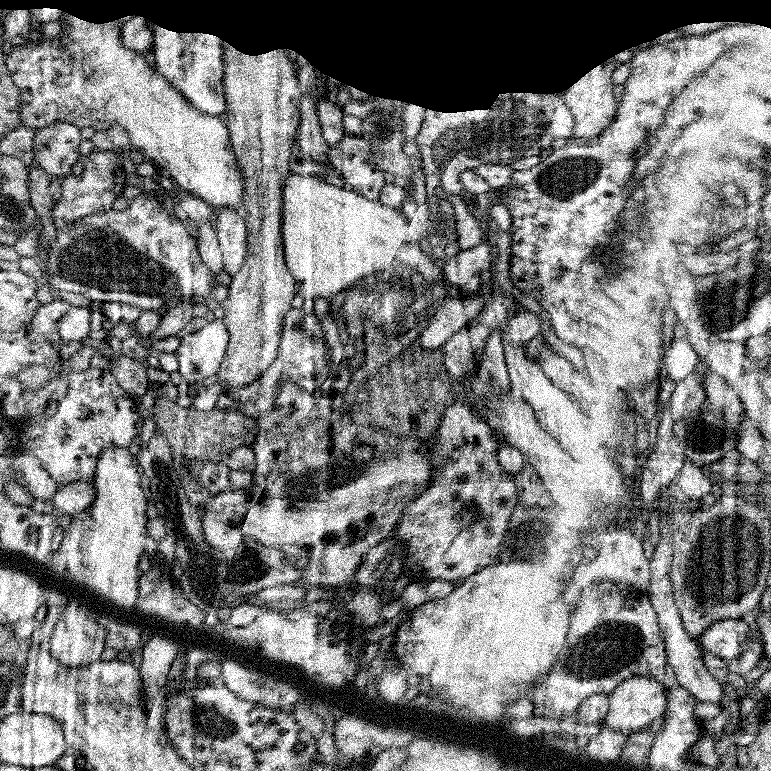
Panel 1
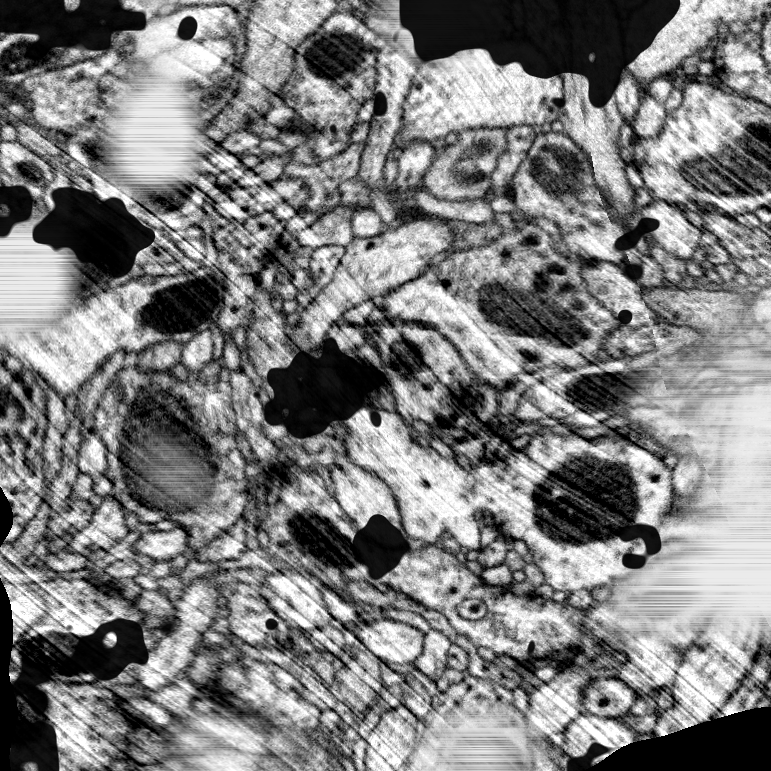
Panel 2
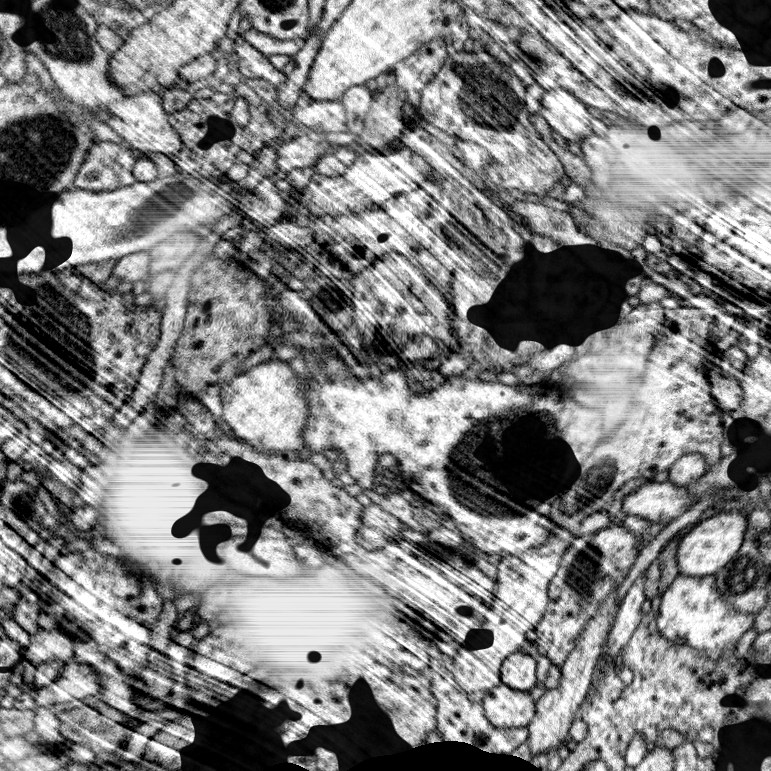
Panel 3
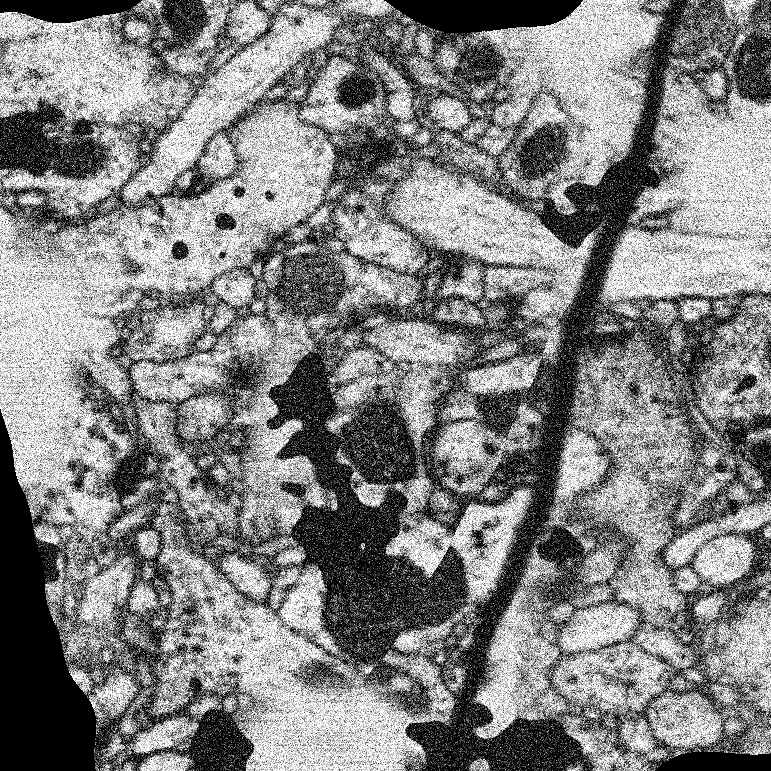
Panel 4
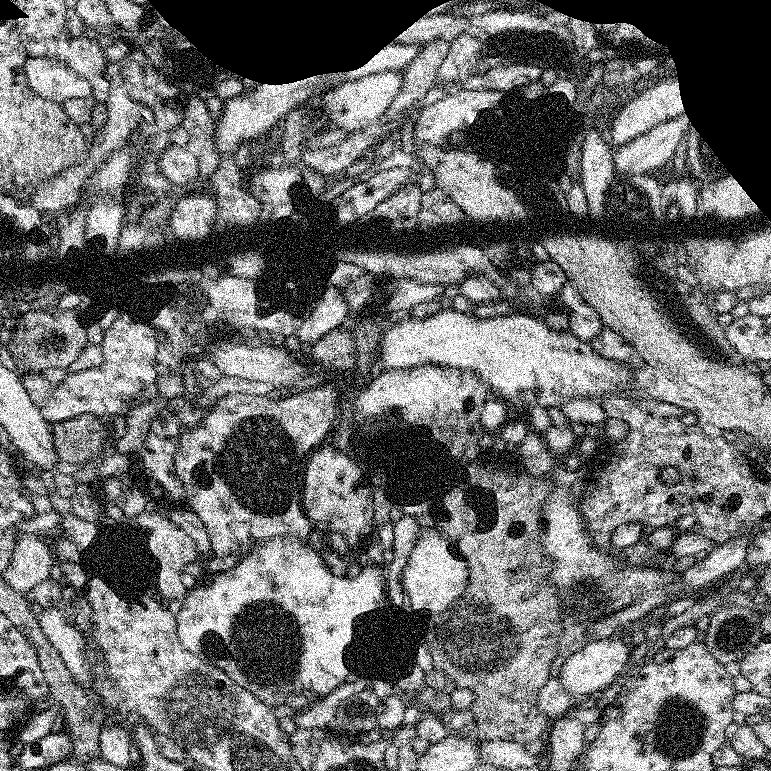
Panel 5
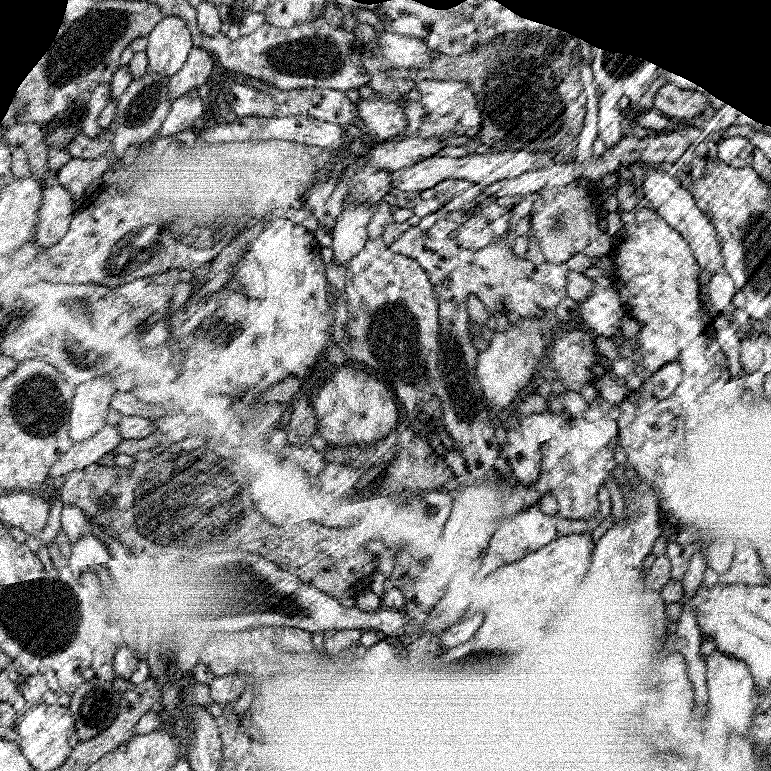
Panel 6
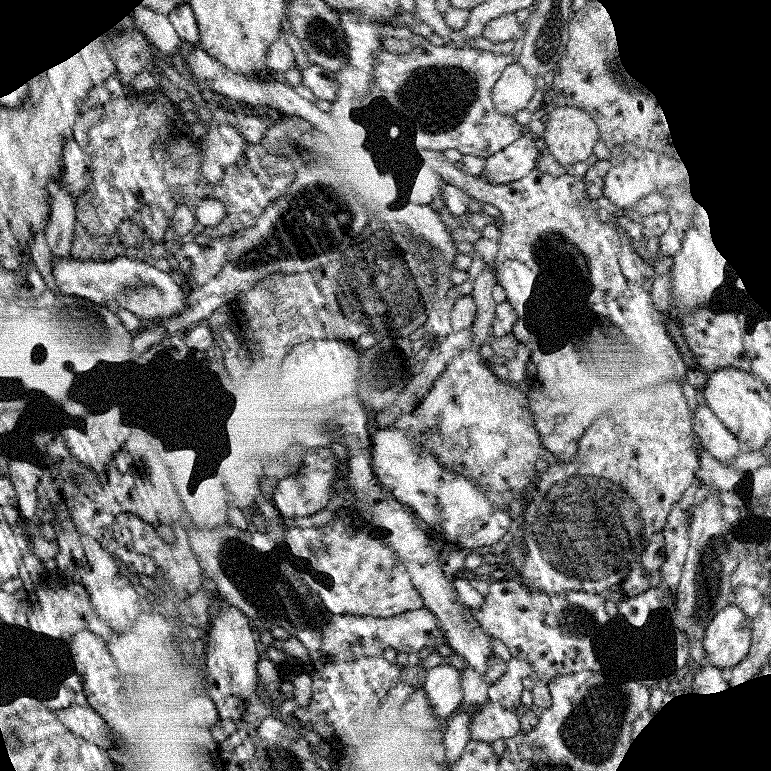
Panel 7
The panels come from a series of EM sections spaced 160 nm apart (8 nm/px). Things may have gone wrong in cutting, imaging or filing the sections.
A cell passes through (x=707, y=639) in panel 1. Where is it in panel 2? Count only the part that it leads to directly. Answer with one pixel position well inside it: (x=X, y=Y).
(x=167, y=545)

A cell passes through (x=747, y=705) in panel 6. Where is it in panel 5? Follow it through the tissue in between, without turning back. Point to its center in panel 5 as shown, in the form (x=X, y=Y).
(x=356, y=105)

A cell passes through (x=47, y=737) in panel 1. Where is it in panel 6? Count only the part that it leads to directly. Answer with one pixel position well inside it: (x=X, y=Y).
(x=169, y=45)

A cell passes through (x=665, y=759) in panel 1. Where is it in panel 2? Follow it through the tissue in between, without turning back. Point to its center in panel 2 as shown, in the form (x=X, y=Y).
(x=255, y=624)

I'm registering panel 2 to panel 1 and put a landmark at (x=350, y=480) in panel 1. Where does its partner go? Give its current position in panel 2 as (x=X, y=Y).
(x=498, y=312)

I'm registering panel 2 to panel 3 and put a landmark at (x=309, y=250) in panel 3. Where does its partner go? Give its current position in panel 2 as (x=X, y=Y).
(x=351, y=326)

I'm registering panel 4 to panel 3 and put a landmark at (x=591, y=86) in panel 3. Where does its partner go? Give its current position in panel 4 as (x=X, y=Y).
(x=203, y=267)

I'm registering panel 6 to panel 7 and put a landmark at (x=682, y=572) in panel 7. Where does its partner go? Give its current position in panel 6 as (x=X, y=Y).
(x=166, y=118)

